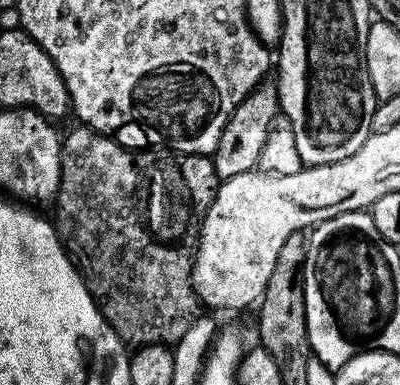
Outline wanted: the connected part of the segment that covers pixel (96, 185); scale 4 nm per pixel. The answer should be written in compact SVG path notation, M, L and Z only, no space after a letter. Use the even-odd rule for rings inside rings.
M78 126L71 133L62 137L62 152L60 154L61 178L59 189L53 201L55 216L53 223L55 233L58 234L63 249L67 251L67 257L71 259L75 269L79 271L79 279L82 287L86 288L87 295L93 298L96 309L103 315L104 325L112 328L124 345L144 346L149 344L161 344L174 346L182 335L193 326L196 317L200 315L201 303L195 295L194 286L191 283L192 261L195 259L196 243L199 239L199 229L202 226L204 214L212 201L220 191L221 179L214 169L211 156L196 156L185 152L171 150L132 150L130 152L126 143L110 136L103 136L92 128Z

